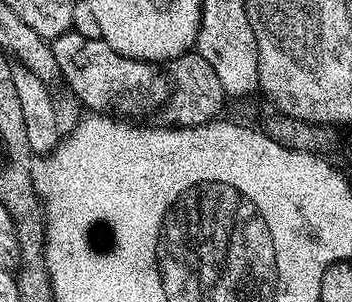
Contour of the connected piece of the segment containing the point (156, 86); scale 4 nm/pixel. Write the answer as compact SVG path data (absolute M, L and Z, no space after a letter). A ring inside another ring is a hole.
M73 29L56 37L52 46L59 76L64 83L66 79L67 85L86 109L94 113L106 113L113 109L130 117L142 114L143 120L158 125L198 127L201 123L217 120L222 102L228 99L220 85L220 77L216 77L216 69L212 69L212 65L208 65L208 61L197 53L161 61L132 59L112 49L103 39L85 39Z

